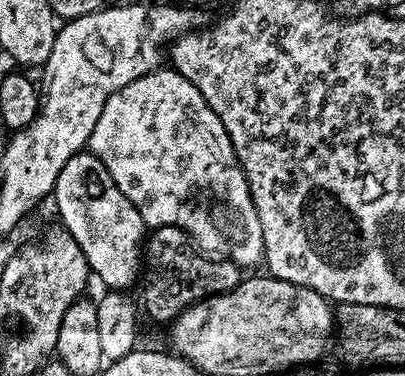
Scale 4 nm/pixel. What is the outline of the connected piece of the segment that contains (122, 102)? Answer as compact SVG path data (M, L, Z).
M159 66L156 67L154 72L147 72L144 76L138 76L136 80L129 82L121 90L117 90L117 94L113 94L109 98L109 102L103 107L101 118L97 120L97 126L93 128L89 150L103 163L105 170L109 170L109 178L113 178L113 182L117 182L117 190L121 190L121 194L125 194L125 198L129 198L129 202L133 202L133 206L141 214L144 225L148 229L177 226L190 236L191 243L200 252L212 258L231 260L234 264L238 264L240 269L251 270L247 268L253 267L254 264L257 264L257 266L263 264L265 242L261 234L261 218L257 218L257 206L251 197L243 168L239 165L239 159L235 156L233 142L229 138L221 118L217 118L217 114L213 114L209 102L205 102L201 90L197 90L197 86L193 86L193 82L189 82L189 78L185 78L180 72L174 71L170 67L167 68L163 69L163 66Z

